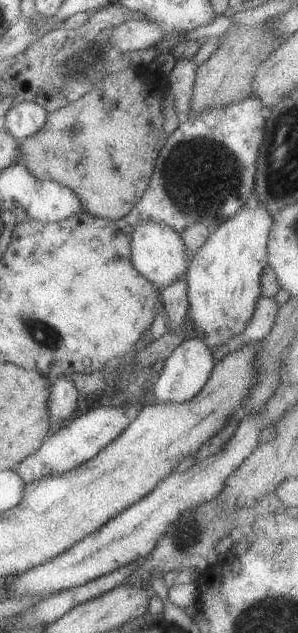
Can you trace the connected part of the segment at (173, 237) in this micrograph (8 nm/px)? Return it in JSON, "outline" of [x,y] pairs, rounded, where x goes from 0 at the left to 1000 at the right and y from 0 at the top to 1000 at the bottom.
{"outline":[[[483,348],[450,357],[436,373],[443,417],[534,458],[567,453],[594,442],[624,442],[638,415],[624,403],[628,389],[601,367],[570,360],[557,352]]]}

